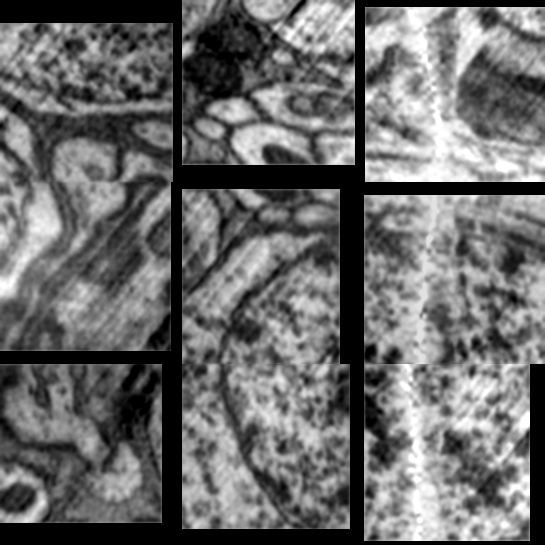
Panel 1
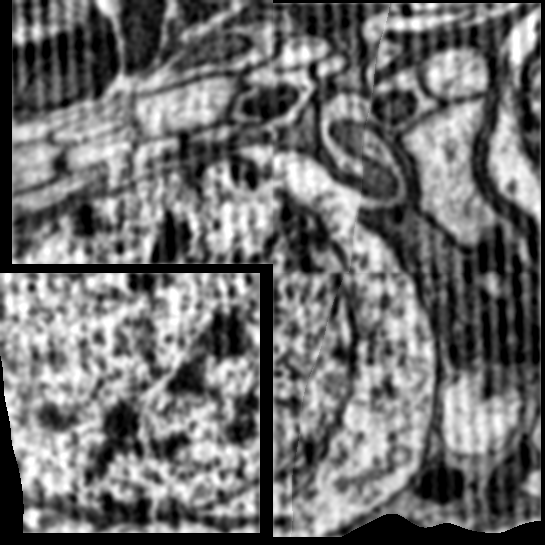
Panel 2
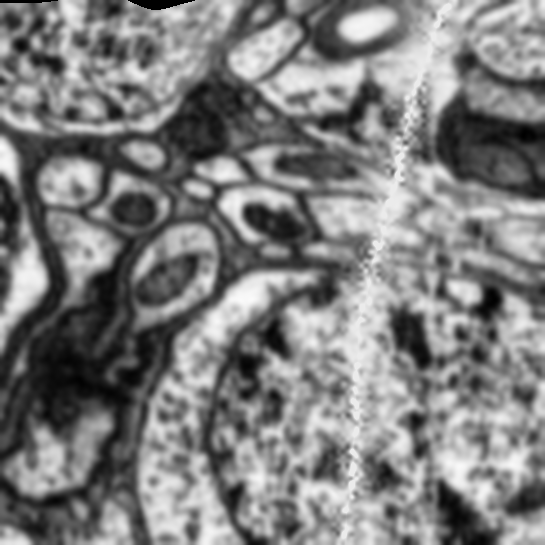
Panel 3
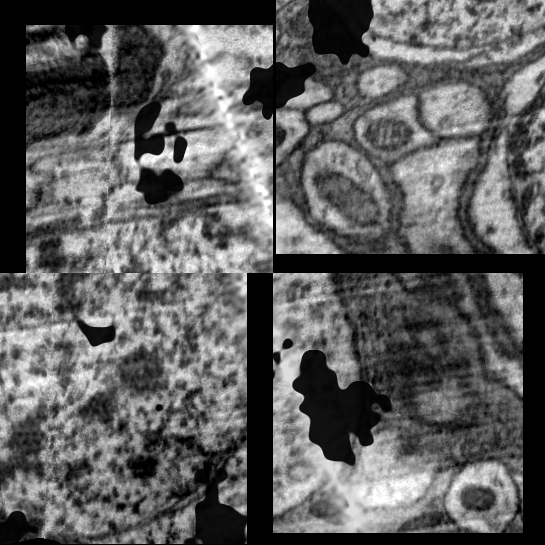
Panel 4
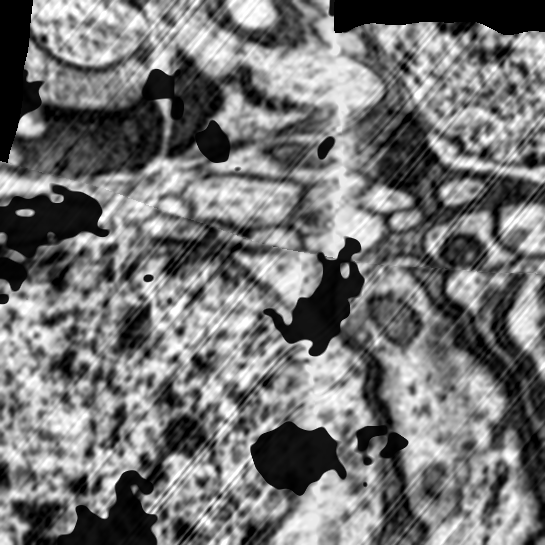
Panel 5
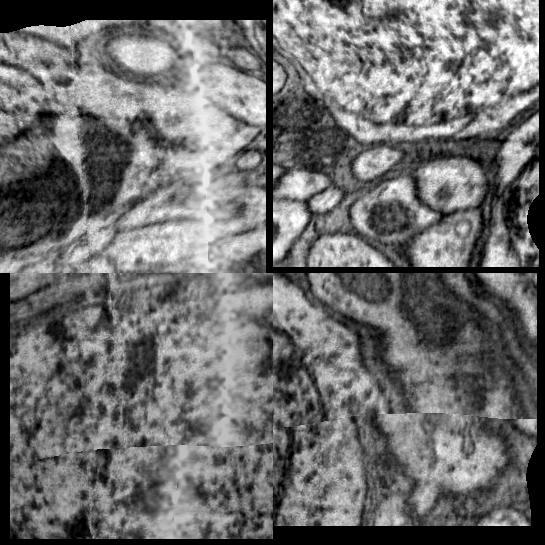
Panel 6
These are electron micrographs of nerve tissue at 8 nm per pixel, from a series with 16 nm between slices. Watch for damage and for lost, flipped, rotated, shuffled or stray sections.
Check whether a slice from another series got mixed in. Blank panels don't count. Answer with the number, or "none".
none

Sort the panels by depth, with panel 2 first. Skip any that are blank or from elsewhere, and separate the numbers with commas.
2, 4, 3, 6, 1, 5

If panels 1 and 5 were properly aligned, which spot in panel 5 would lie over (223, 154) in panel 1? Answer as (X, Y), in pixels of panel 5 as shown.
(386, 243)

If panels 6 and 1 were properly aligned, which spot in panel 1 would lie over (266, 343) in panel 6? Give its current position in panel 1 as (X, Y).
(283, 289)

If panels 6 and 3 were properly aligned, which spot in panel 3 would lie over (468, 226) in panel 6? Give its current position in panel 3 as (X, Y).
(54, 225)

